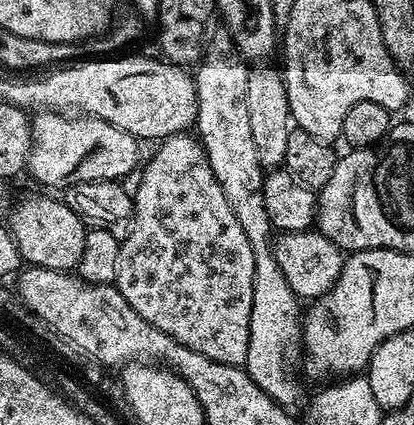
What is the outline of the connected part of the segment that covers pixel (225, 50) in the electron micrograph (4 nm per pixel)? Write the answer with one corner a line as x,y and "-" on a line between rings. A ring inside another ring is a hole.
214,29
206,38
203,56
193,73
197,91
197,136
217,183
221,183
221,191
225,191
225,199
229,199
229,207
233,207
233,215
237,215
237,223
241,223
241,231
245,231
245,239
249,239
249,247
253,247
253,311
249,315
246,371
269,399
281,406
292,407
303,397
299,377
295,374
295,360
298,357
300,360
303,340
301,301
295,296
293,287
289,287
285,271
281,271
275,258
273,226
269,211
265,211
263,194
265,170
257,159
257,147
253,144
249,124
249,106
245,104
251,69
226,29

